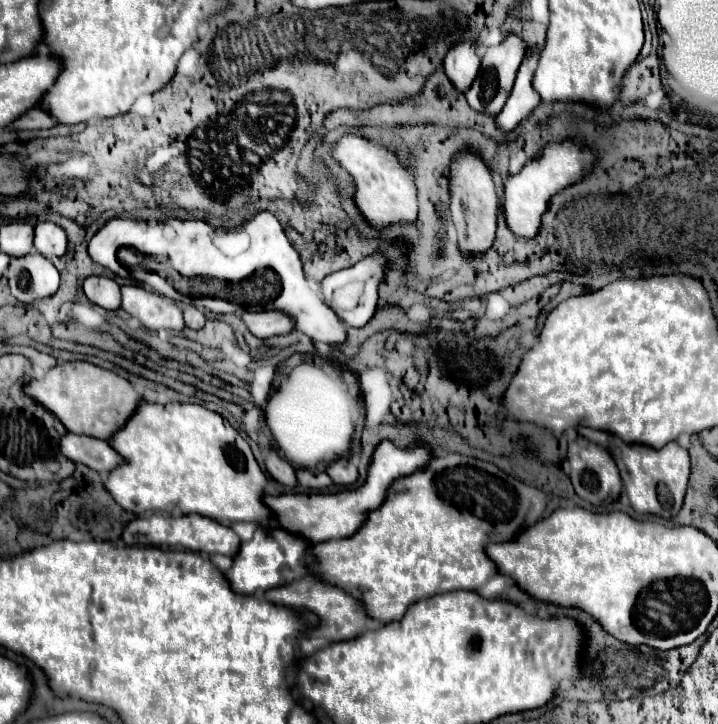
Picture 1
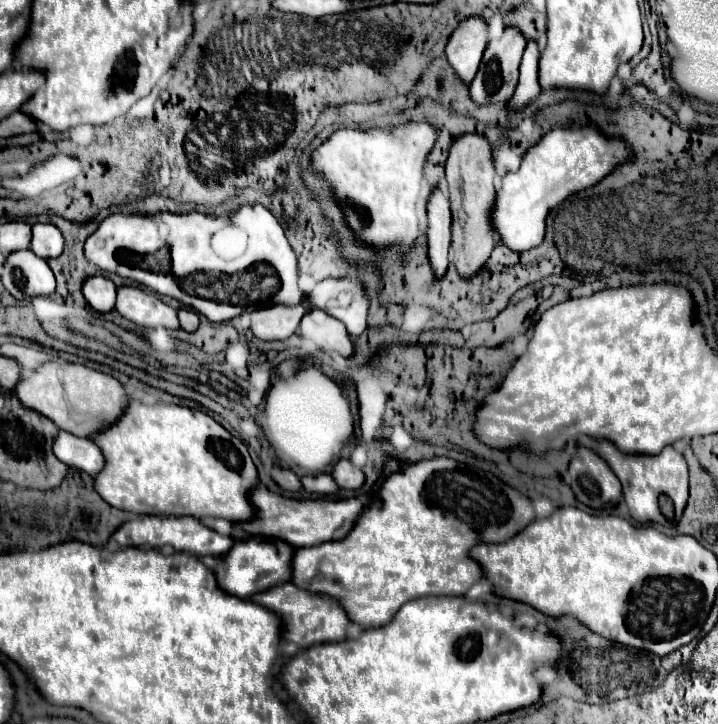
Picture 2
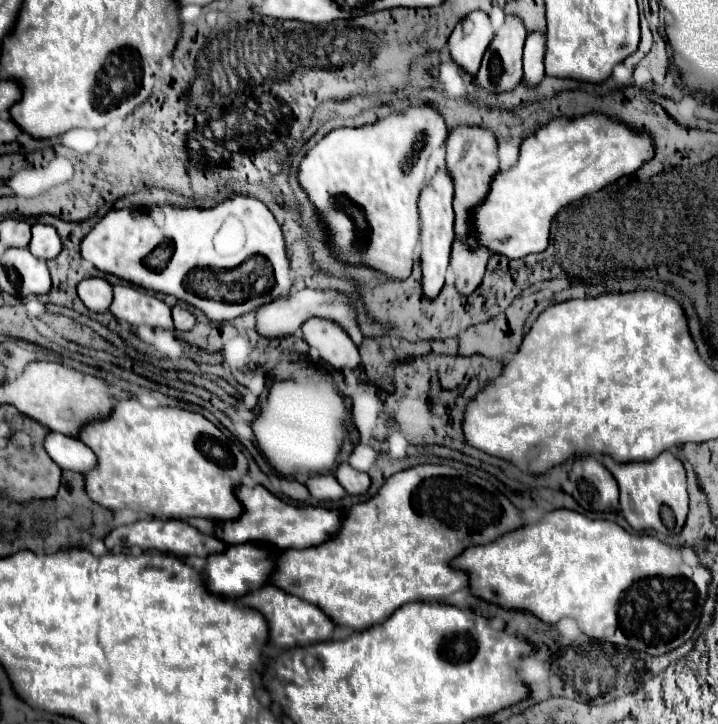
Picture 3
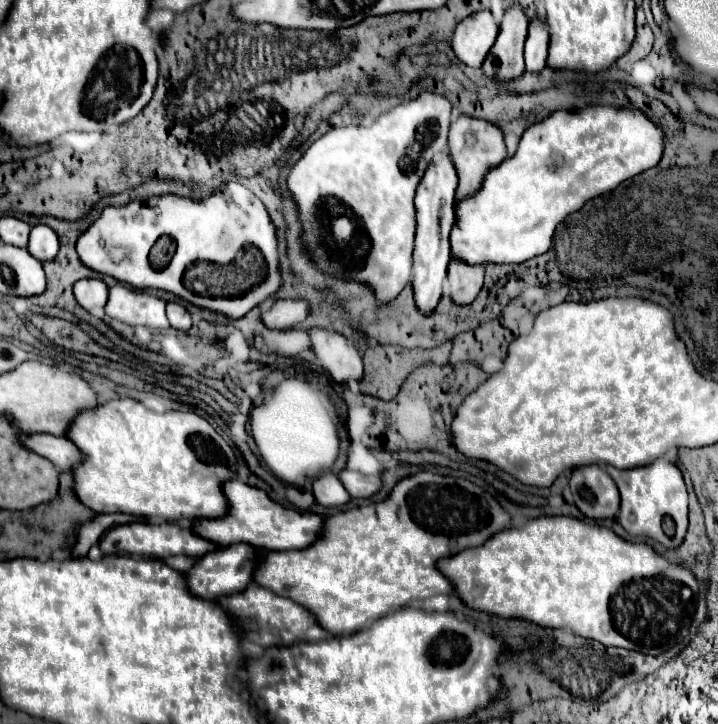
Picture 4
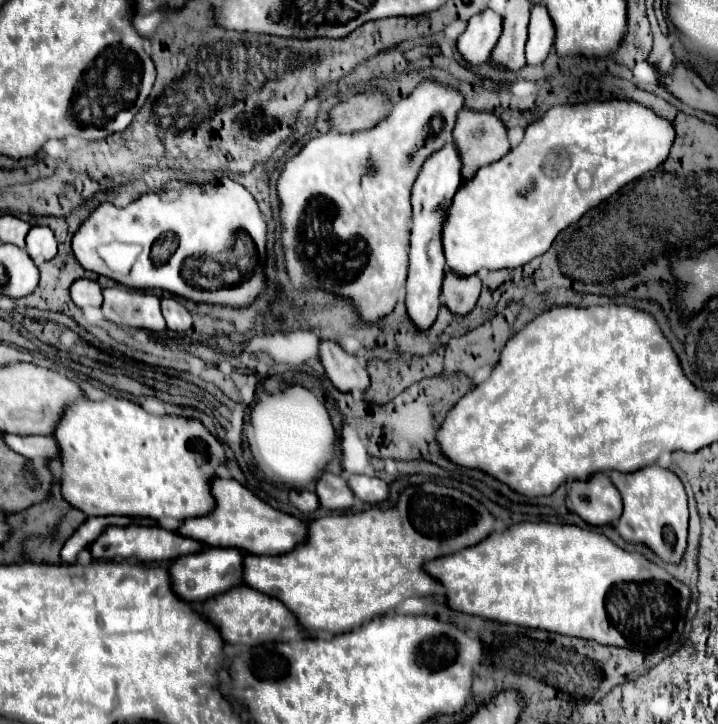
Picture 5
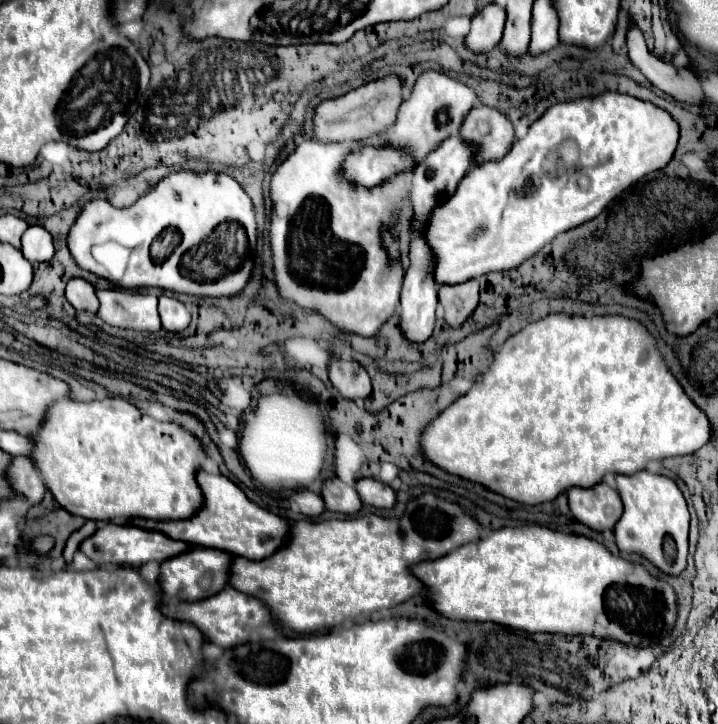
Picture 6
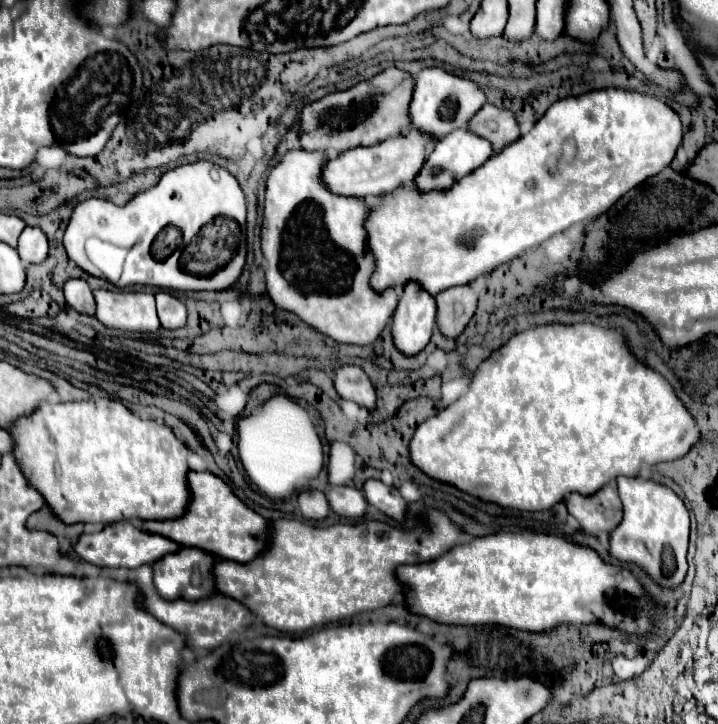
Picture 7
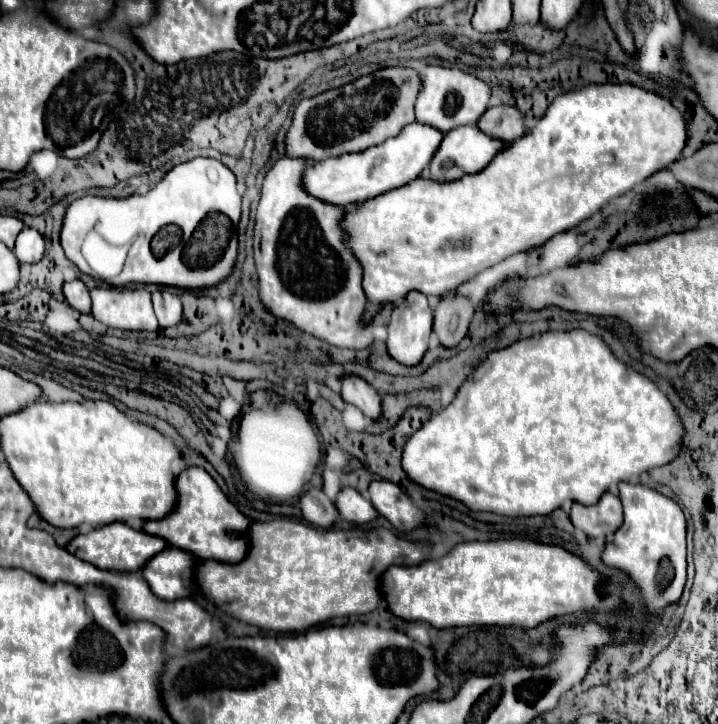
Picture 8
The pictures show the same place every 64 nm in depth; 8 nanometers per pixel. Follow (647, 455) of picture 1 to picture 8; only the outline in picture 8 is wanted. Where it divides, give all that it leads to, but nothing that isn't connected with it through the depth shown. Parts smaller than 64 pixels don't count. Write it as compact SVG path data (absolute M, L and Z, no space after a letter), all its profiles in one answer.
M620 482L620 500L624 506L624 524L612 534L602 560L608 566L620 568L630 574L638 584L648 606L660 612L666 604L682 596L686 582L686 516L682 506L644 484Z

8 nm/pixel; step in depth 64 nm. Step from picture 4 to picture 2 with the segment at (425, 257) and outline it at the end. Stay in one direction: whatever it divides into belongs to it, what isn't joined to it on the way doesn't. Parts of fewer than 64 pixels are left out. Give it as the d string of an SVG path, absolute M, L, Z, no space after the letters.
M436 188L428 198L428 248L430 262L438 276L446 272L450 246L450 206L448 196Z

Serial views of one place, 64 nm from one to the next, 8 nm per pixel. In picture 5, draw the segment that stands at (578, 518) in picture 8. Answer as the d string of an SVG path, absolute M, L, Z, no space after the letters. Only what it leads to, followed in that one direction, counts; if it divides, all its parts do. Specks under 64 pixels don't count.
M590 474L586 480L572 480L568 486L568 496L572 500L572 510L592 526L612 524L620 518L622 498L606 474Z

